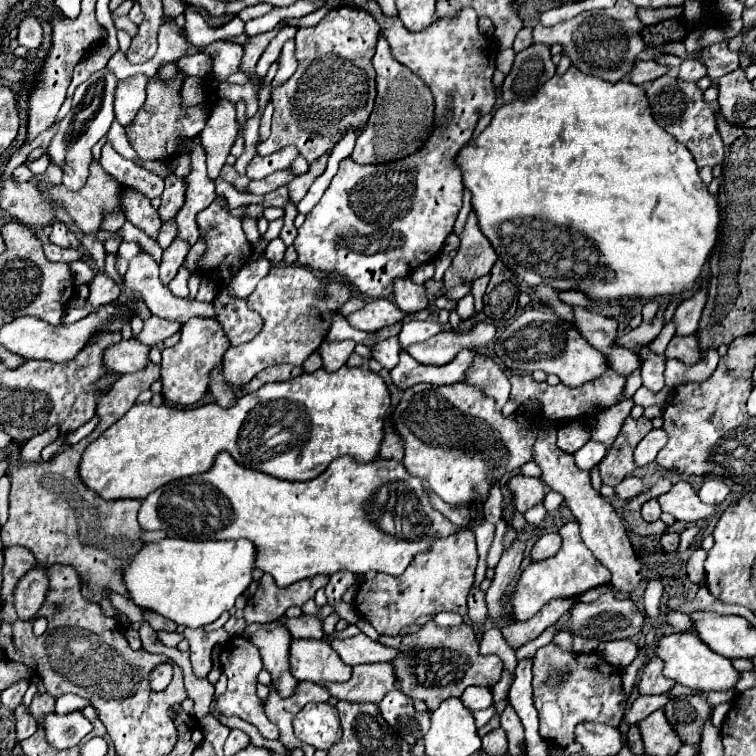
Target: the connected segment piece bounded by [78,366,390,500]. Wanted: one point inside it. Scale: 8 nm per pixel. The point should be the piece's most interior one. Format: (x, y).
(292, 430)

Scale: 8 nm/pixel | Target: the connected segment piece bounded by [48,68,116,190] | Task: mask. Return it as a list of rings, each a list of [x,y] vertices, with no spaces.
[[[104,68],[94,72],[84,84],[80,84],[74,92],[72,98],[72,110],[70,114],[58,124],[58,132],[54,134],[48,150],[68,150],[66,156],[60,160],[62,168],[62,184],[70,190],[80,190],[90,174],[90,162],[92,162],[92,146],[106,136],[112,120],[114,120],[114,88],[116,88],[116,78],[114,74]]]

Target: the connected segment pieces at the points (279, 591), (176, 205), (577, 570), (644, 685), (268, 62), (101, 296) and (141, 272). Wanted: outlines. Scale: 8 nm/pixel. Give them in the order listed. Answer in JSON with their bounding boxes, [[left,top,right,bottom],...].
[[244,574,328,624],[158,174,184,220],[510,520,611,620],[638,658,676,694],[255,26,296,77],[88,274,122,308],[123,252,216,324]]

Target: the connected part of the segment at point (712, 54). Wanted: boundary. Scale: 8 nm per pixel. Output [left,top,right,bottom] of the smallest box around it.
[700,42,740,80]

